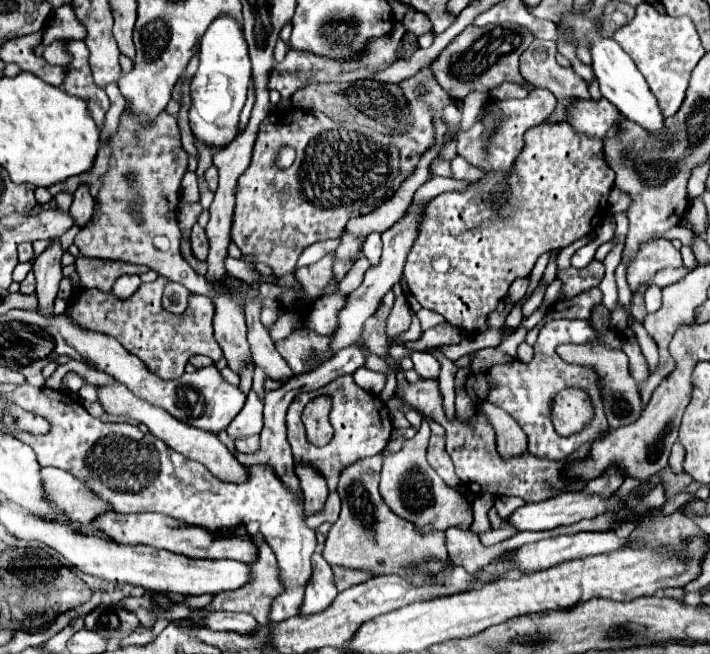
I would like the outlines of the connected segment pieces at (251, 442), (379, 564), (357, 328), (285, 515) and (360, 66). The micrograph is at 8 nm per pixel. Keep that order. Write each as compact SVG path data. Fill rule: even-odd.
M253 435L253 437L247 437L247 439L239 439L239 441L235 441L235 447L237 447L239 453L245 453L245 455L257 453L259 451L259 435Z
M377 453L373 457L361 459L359 463L347 467L339 479L337 493L341 497L343 509L337 519L337 523L331 527L325 547L323 547L323 559L329 565L339 565L345 569L355 571L367 571L373 577L375 575L387 575L395 573L407 581L413 577L441 577L451 573L451 561L445 549L445 533L435 531L431 535L419 535L411 523L405 519L399 519L381 499L377 487L379 487L379 473L383 465L383 455ZM423 561L441 561L443 569L437 575L431 575L427 571L417 571L415 565Z
M417 207L415 211L411 211L407 217L403 217L401 221L397 221L391 229L383 231L383 253L381 253L381 261L377 265L371 265L363 277L363 283L347 295L347 303L345 307L339 311L339 321L335 331L329 335L331 337L331 353L335 355L337 351L341 351L343 347L351 347L351 345L361 345L361 335L363 335L363 325L365 321L375 313L375 309L379 307L383 295L399 281L403 267L405 267L405 257L417 237L417 219L421 215L421 207Z
M23 385L13 393L7 393L5 399L9 405L13 403L49 421L49 433L33 435L29 431L17 431L17 419L11 417L9 409L3 411L3 425L19 441L31 445L39 465L69 471L119 513L155 511L207 531L233 529L237 525L259 521L265 541L277 553L281 579L287 583L287 591L271 605L271 623L297 615L299 603L303 601L303 585L311 577L311 555L317 541L315 531L305 525L303 505L283 487L269 467L249 465L249 481L245 485L227 483L211 475L201 463L185 459L161 439L151 433L141 433L131 423L103 423L101 419L91 417L87 409L73 401L65 391Z
M395 23L393 31L389 35L383 37L373 37L367 41L363 57L355 57L355 59L345 59L345 61L337 61L333 57L323 57L323 55L315 55L311 51L287 51L287 57L281 63L275 63L271 75L269 75L269 89L277 89L281 93L281 97L287 101L293 97L295 91L299 91L301 87L309 85L309 83L353 83L359 79L373 79L379 71L387 69L389 65L393 65L399 57L397 57L397 49L401 43L401 37L405 33L405 27L401 23Z

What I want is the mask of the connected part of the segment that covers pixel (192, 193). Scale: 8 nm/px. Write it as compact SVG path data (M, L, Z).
M186 170L181 181L181 199L188 203L199 202L199 187L197 187L196 172Z

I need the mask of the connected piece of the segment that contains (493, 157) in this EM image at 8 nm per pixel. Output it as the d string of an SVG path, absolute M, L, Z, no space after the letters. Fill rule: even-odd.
M533 89L525 99L505 99L505 101L491 101L489 107L485 111L495 111L495 109L501 109L503 111L503 125L499 129L499 133L493 135L491 143L487 147L481 145L481 115L477 119L477 123L469 129L469 131L461 131L459 127L453 131L453 137L457 137L457 153L461 157L465 157L471 165L477 165L479 169L485 169L485 171L507 171L515 157L519 155L519 151L523 149L523 133L537 125L539 121L545 121L553 109L555 109L555 95L547 89Z

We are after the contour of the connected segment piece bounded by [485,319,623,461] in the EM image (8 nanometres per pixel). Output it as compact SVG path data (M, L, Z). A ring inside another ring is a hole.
M583 319L547 321L539 331L539 337L535 343L535 355L529 363L513 359L513 361L507 361L501 365L493 365L485 373L487 381L489 381L487 401L501 407L503 411L507 411L513 419L517 419L517 423L521 425L521 429L525 431L525 435L529 439L529 453L531 455L535 455L539 459L549 459L549 461L563 461L563 459L571 457L573 453L577 453L581 449L581 445L591 445L611 433L611 427L609 427L605 411L603 411L603 393L601 393L599 373L593 367L567 363L555 351L563 343L577 343L579 345L579 343L595 343L595 341L603 343L605 347L613 347L613 349L623 347L621 333L617 333L613 327L609 327L607 331L601 333L589 321L583 321ZM567 387L583 387L591 395L591 401L595 403L595 419L591 421L591 427L587 427L585 433L561 437L553 429L551 409L553 409L555 395Z

